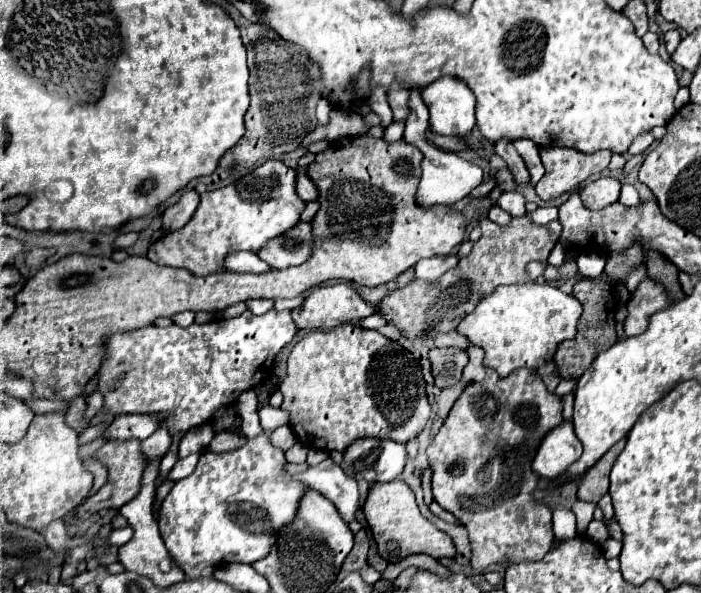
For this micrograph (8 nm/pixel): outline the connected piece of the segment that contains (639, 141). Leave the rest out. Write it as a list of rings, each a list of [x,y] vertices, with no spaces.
[[[641,133],[633,143],[631,143],[631,147],[629,147],[629,153],[631,155],[637,155],[637,153],[643,153],[649,145],[653,145],[653,141],[655,141],[655,137],[651,135],[651,133]]]

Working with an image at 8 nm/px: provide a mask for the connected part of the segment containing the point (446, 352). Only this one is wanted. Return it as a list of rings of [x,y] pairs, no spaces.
[[[431,349],[429,351],[429,361],[433,365],[433,375],[435,375],[435,385],[439,389],[453,387],[463,373],[463,367],[467,365],[469,357],[467,351],[463,349]]]

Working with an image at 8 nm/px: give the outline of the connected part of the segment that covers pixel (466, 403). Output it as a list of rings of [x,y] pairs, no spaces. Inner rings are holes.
[[[487,369],[487,377],[479,383],[469,383],[467,389],[461,393],[461,397],[457,399],[457,403],[453,405],[449,417],[445,419],[441,431],[433,437],[431,445],[427,447],[427,457],[429,457],[429,463],[431,463],[431,469],[433,469],[433,497],[435,501],[447,509],[449,513],[453,513],[463,525],[465,529],[469,531],[469,539],[471,539],[471,549],[473,549],[473,555],[471,555],[471,569],[473,573],[481,573],[483,569],[487,569],[489,565],[493,563],[521,563],[521,561],[539,561],[545,557],[545,553],[553,547],[555,543],[555,533],[553,533],[553,527],[551,527],[551,507],[545,505],[545,503],[539,503],[533,499],[533,493],[535,493],[535,487],[537,487],[537,481],[539,477],[533,473],[531,469],[531,463],[535,459],[535,453],[545,437],[545,433],[553,431],[555,427],[559,427],[563,423],[563,399],[555,393],[549,393],[543,379],[537,375],[537,371],[529,371],[529,369],[517,369],[513,371],[509,377],[499,377],[497,371],[493,369]]]

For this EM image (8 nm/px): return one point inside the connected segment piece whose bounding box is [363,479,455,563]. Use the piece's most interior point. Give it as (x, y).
(397, 525)

